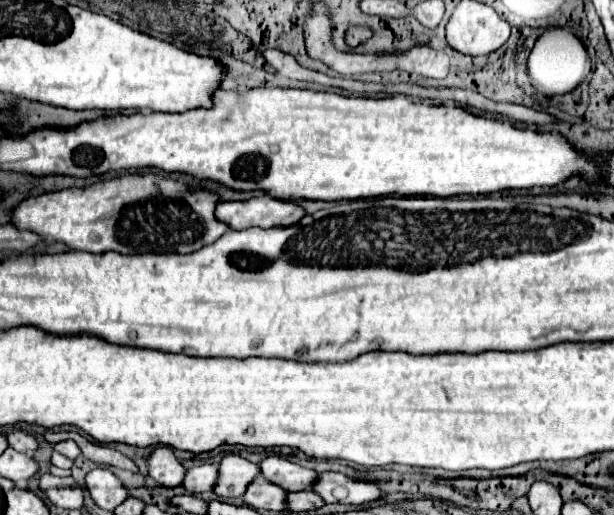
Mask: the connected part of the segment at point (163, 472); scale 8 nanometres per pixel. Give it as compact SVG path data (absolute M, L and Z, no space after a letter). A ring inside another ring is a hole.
M166 446L154 448L154 452L148 460L148 468L150 468L150 476L160 486L166 486L166 488L180 486L186 476L186 468L176 460L174 452Z

